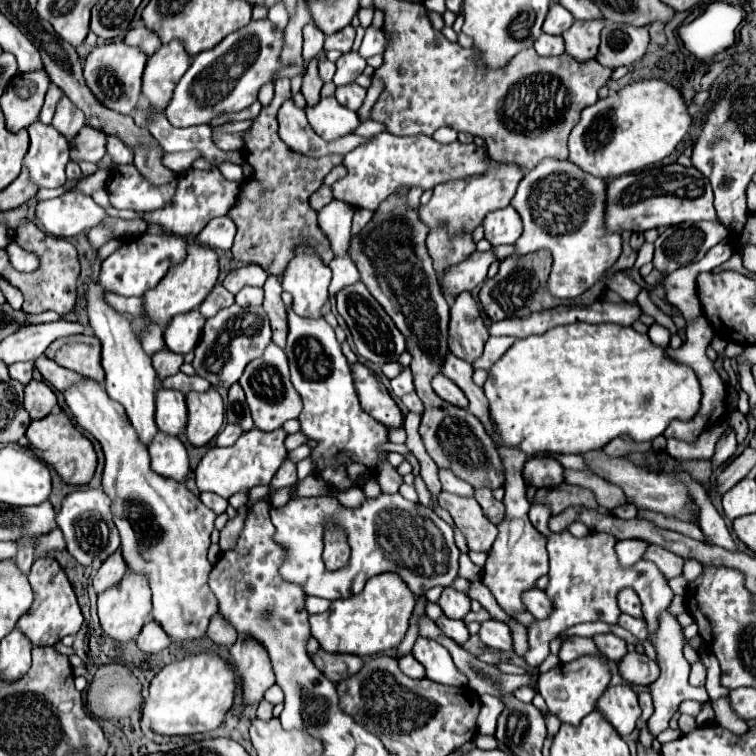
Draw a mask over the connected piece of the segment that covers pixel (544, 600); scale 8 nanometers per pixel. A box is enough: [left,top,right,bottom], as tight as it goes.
[522,588,554,620]

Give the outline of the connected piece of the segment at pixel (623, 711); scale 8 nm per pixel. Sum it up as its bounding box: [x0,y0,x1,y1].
[596,684,640,736]

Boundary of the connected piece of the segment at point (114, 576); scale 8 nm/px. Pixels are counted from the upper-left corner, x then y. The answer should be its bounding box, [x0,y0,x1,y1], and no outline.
[94,550,128,594]

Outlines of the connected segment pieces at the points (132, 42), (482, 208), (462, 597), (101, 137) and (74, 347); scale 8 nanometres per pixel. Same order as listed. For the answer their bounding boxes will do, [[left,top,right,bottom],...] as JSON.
[[124,26,162,56],[420,162,524,234],[438,586,470,620],[70,126,106,162],[44,334,104,384]]

